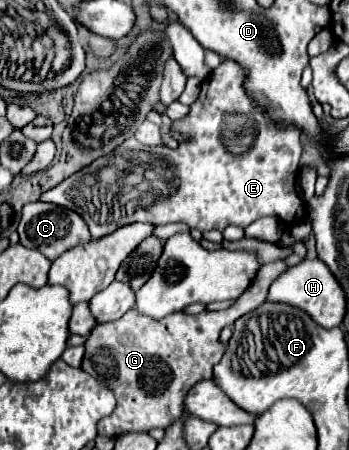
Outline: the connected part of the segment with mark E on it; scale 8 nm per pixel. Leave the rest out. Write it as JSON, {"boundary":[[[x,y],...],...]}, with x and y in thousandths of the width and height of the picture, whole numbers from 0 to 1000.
{"boundary":[[[648,133],[648,142],[636,138],[602,173],[579,182],[573,218],[544,236],[539,262],[493,276],[510,293],[544,298],[550,316],[527,316],[493,333],[424,329],[390,307],[367,307],[327,338],[269,356],[269,364],[178,400],[178,409],[160,409],[143,427],[126,427],[115,444],[223,471],[252,498],[264,529],[292,529],[378,493],[527,493],[544,507],[590,516],[613,507],[642,511],[659,498],[705,507],[751,480],[791,480],[819,498],[865,484],[877,471],[871,444],[848,422],[854,360],[865,342],[860,289],[837,276],[814,280],[808,271],[774,262],[756,240],[711,213],[699,178],[705,156],[688,142],[670,142],[670,133]]]}

